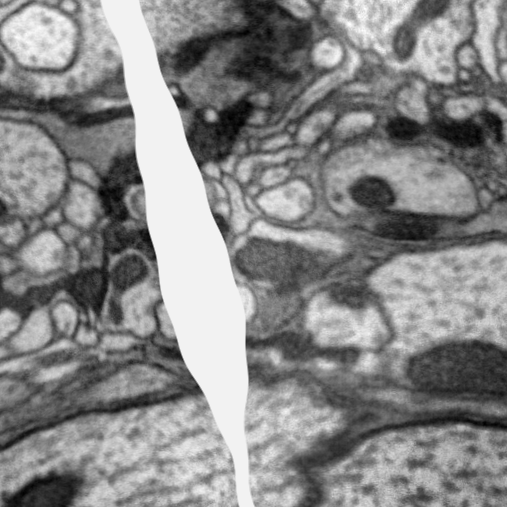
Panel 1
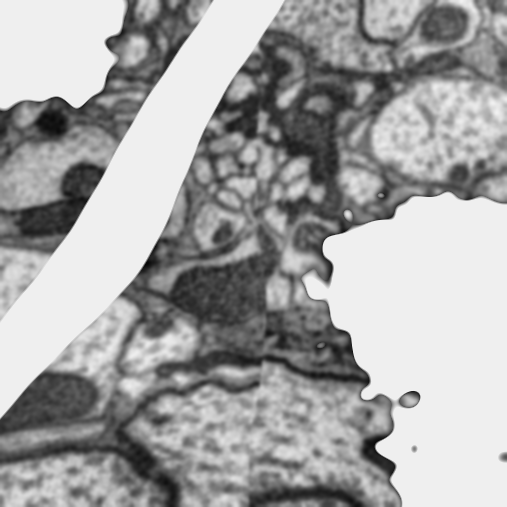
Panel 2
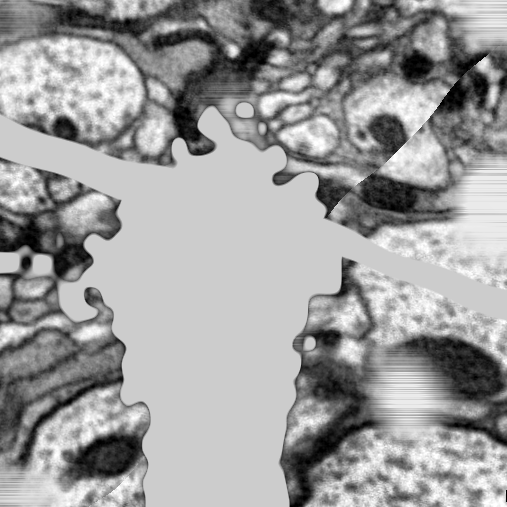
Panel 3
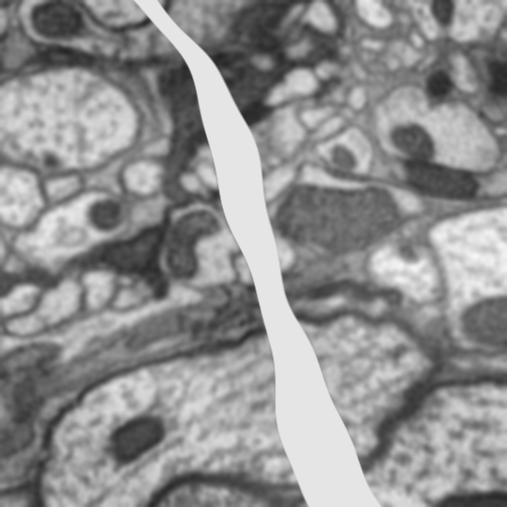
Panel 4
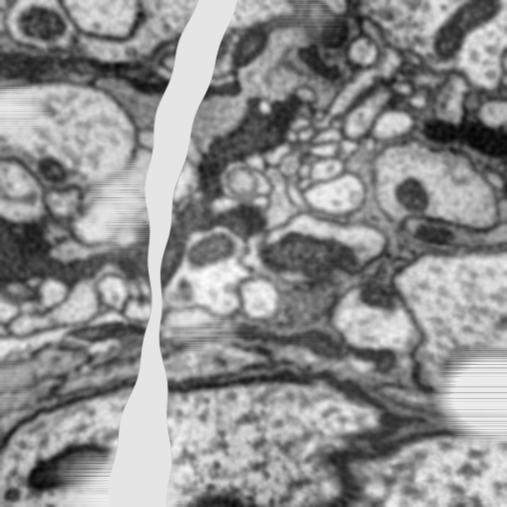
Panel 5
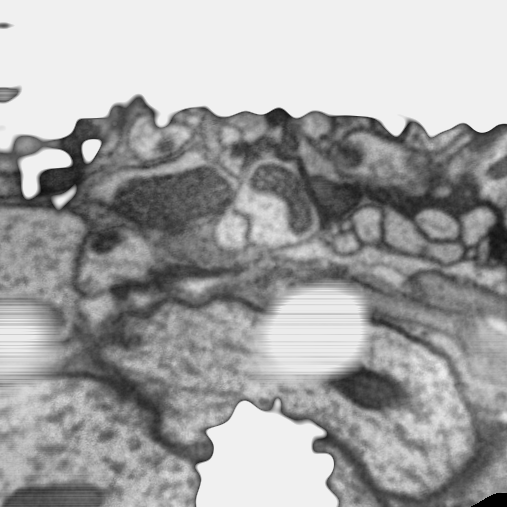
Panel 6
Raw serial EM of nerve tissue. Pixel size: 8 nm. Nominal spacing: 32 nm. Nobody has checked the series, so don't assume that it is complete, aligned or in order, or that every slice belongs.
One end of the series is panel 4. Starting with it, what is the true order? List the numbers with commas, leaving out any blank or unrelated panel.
4, 2, 6, 3, 1, 5

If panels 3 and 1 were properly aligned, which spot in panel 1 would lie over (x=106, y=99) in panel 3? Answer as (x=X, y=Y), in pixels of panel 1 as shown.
(x=28, y=178)

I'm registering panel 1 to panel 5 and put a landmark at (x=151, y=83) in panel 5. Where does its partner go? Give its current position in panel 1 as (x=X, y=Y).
(x=87, y=113)

